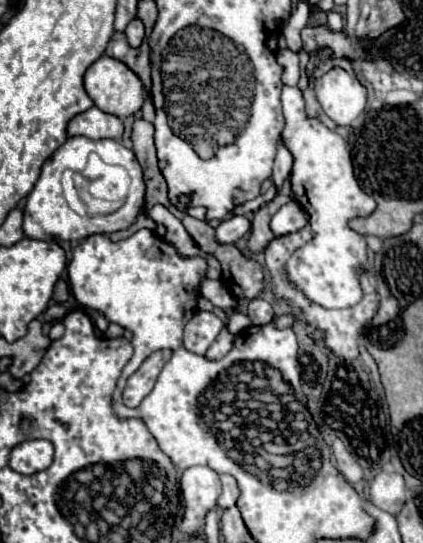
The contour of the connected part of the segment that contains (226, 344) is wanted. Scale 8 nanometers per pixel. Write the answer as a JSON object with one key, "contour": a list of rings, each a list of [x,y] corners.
{"contour":[[[224,326],[224,328],[222,328],[222,332],[218,334],[218,338],[214,340],[214,344],[208,348],[206,356],[208,356],[208,358],[212,358],[212,360],[218,360],[218,358],[226,356],[226,354],[230,352],[230,348],[232,348],[232,346],[234,346],[234,336],[230,334],[228,326]]]}

